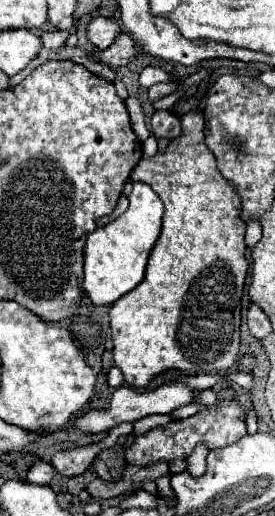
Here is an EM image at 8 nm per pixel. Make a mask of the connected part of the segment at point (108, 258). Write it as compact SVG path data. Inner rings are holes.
M136 183L128 201L130 207L124 215L104 227L98 227L86 239L82 287L94 305L112 305L144 279L148 255L160 235L164 205L154 189L146 183Z

